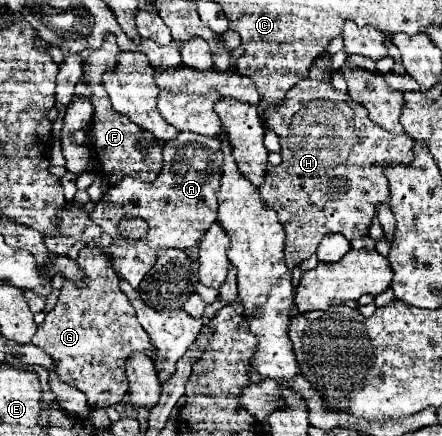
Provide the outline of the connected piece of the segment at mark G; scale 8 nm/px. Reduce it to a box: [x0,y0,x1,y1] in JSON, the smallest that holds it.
[32,248,156,408]

